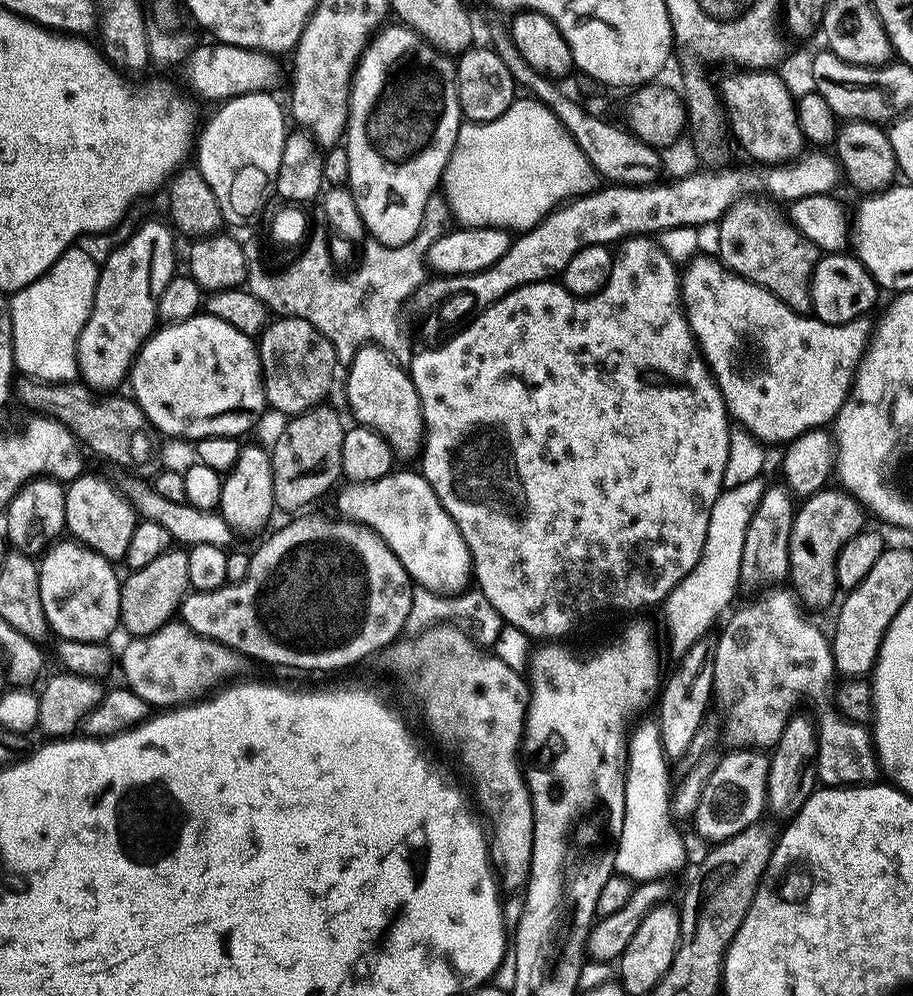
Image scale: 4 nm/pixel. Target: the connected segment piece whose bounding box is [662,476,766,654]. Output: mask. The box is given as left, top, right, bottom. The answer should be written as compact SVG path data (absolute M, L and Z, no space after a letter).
M756 476L742 485L721 491L714 502L714 510L710 510L710 526L706 526L702 558L698 558L694 570L690 570L690 574L674 586L662 605L668 640L677 648L677 653L684 653L709 633L712 622L729 611L728 603L735 598L736 588L741 587L742 546L746 543L746 526L750 526L750 518L754 518L754 510L758 510L758 502L762 502L766 487L762 481L760 476Z

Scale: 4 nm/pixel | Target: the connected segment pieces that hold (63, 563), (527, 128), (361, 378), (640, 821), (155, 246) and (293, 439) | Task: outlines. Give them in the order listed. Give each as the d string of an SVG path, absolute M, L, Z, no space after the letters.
M71 538L61 539L43 553L38 560L40 566L40 593L42 610L46 610L48 627L57 632L60 640L77 640L78 642L107 641L112 631L117 631L120 623L120 585L121 577L116 577L113 561L102 558L84 544L77 544Z
M527 99L513 100L506 114L485 124L461 123L442 181L443 198L448 203L451 219L457 225L502 228L509 234L525 233L565 202L590 194L599 187L600 177L566 126L540 100Z
M366 344L354 354L352 363L347 365L348 372L348 408L357 425L374 430L390 446L393 457L397 461L412 460L424 451L424 419L422 406L418 398L418 390L414 390L411 375L401 365L397 364L387 352L377 348L374 344Z
M652 723L642 725L637 732L635 729L628 741L626 806L622 830L616 837L616 872L633 882L672 878L688 856L688 848L672 815L668 767L670 764L662 750L659 727Z
M152 220L141 223L136 233L124 244L118 246L110 254L110 258L99 265L100 277L97 279L97 292L93 298L93 309L86 324L82 326L81 336L77 340L76 360L79 368L79 379L87 384L89 388L100 394L108 394L120 383L129 379L132 362L140 353L140 347L145 344L148 337L158 327L156 314L156 299L166 290L172 277L177 275L176 268L176 244L172 241L173 229L167 223L159 224Z
M317 406L309 412L291 417L287 421L288 425L277 434L276 441L270 444L274 502L281 513L299 513L307 509L304 508L307 504L314 503L319 496L326 495L332 487L335 489L341 483L342 438L346 424L340 421L340 416L334 409L328 407Z

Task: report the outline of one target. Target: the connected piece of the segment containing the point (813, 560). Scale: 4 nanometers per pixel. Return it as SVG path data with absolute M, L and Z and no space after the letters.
M821 490L815 492L813 496L807 497L803 501L804 505L796 508L796 517L792 523L790 530L790 558L788 559L788 580L790 581L791 591L794 593L797 601L805 609L808 608L824 608L832 600L832 591L837 591L838 581L836 579L836 563L838 562L838 554L842 550L842 546L846 546L846 542L850 542L850 538L854 538L854 534L865 531L864 516L865 509L861 504L849 496L843 490L835 490L836 492L828 492L829 490Z

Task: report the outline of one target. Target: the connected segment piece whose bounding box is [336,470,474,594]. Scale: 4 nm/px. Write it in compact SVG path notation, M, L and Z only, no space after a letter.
M393 470L387 476L378 478L369 484L349 483L339 489L340 497L336 504L343 517L355 520L372 528L390 546L390 550L402 562L402 566L419 587L428 588L432 592L443 594L461 593L469 587L473 579L472 554L466 544L466 538L458 530L454 518L446 514L438 494L426 482L426 478L419 471L399 472Z

